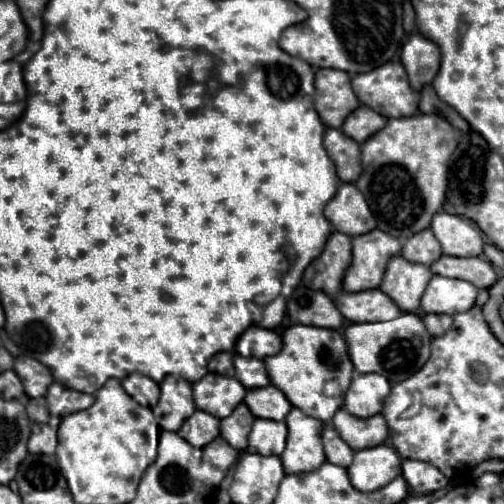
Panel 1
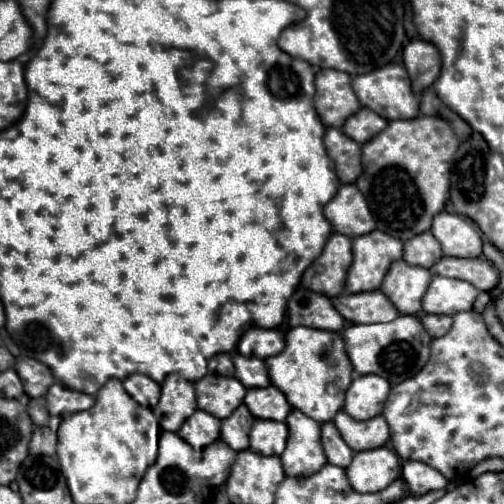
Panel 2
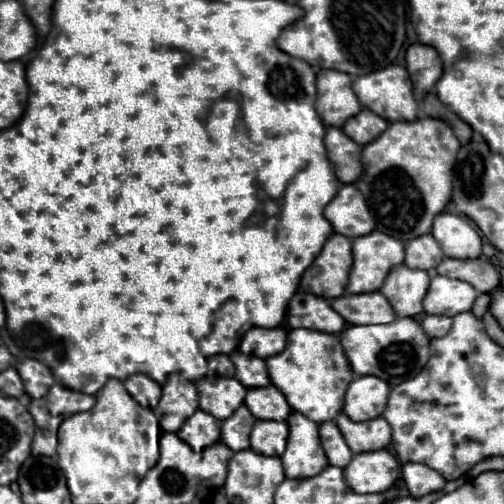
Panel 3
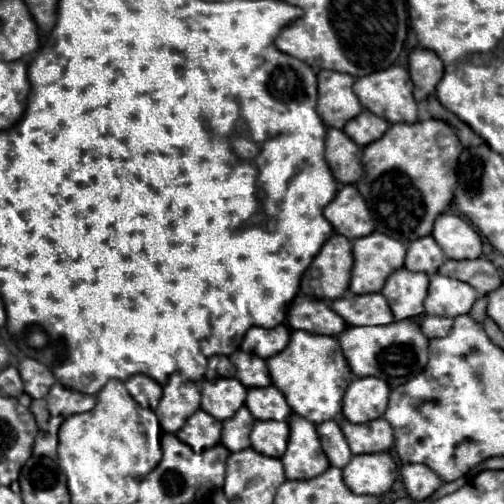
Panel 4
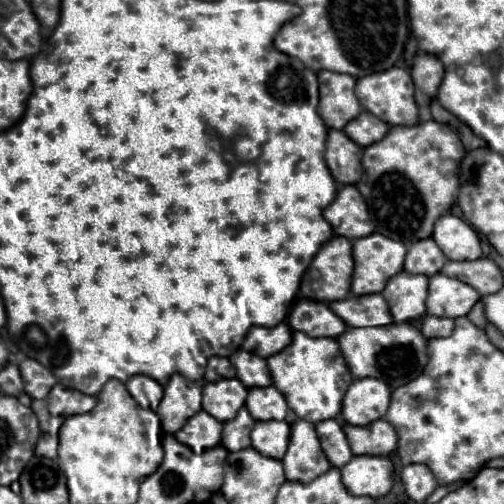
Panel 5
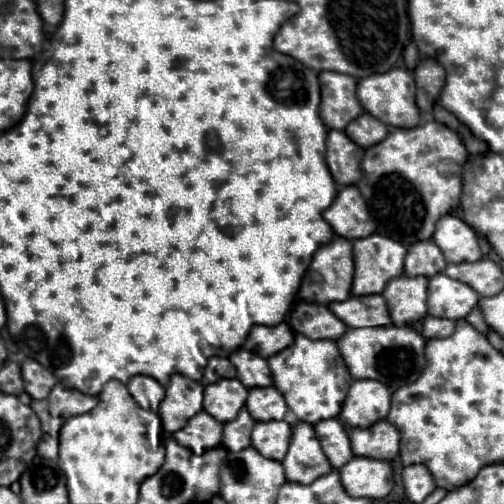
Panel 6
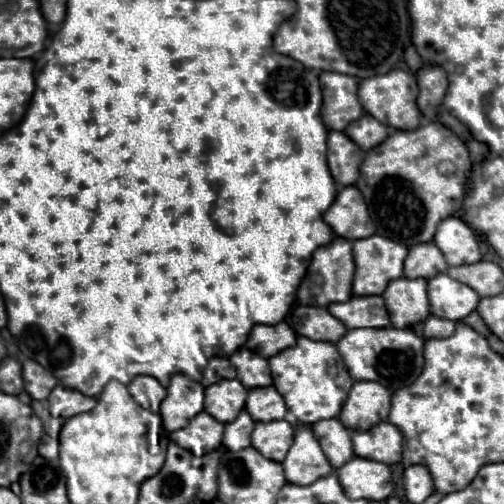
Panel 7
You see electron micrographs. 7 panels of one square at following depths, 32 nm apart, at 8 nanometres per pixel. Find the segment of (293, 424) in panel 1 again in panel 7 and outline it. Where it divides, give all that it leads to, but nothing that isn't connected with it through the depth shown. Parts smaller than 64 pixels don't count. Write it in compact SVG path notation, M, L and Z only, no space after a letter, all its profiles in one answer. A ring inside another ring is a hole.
M300 426L296 430L294 442L282 466L286 480L292 484L312 484L320 476L328 476L328 472L334 472L310 426Z

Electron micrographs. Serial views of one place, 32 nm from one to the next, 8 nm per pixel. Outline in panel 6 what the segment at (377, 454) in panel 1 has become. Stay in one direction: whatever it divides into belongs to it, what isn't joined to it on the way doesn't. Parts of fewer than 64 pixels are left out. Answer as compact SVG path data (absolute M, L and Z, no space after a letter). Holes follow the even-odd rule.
M354 456L340 468L340 478L350 496L380 500L392 490L392 464L388 460Z

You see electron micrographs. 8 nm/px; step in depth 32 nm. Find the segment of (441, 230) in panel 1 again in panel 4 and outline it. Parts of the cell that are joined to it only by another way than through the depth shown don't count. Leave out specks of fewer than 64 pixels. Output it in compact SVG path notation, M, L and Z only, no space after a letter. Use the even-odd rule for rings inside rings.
M440 214L434 222L432 236L440 244L446 258L466 260L482 256L480 234L464 218L456 214Z

